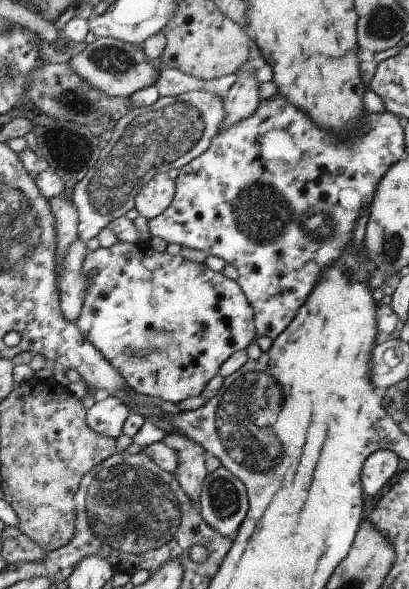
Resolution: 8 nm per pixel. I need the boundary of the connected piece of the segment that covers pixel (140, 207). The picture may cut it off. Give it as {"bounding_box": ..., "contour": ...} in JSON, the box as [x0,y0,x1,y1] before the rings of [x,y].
{"bounding_box":[135,173,175,220],"contour":[[[168,173],[152,175],[135,197],[135,208],[140,216],[152,220],[170,206],[175,197],[175,180]]]}

